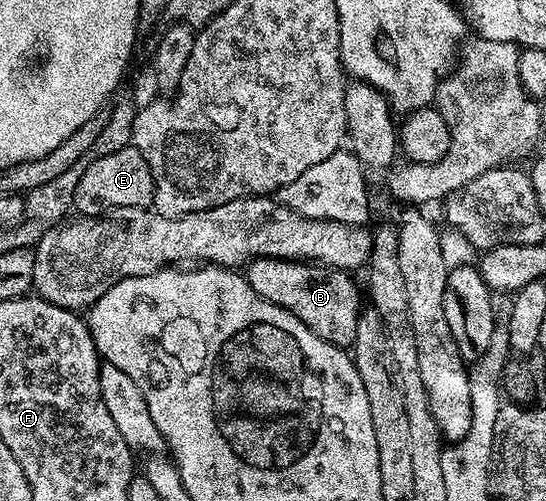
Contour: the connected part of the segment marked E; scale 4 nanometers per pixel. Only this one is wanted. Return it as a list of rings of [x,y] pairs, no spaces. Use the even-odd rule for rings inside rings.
[[[133,144],[120,148],[120,152],[108,152],[108,156],[90,158],[84,168],[84,176],[76,184],[73,209],[78,214],[105,215],[118,206],[149,207],[154,200],[154,181],[148,160],[140,156]]]

